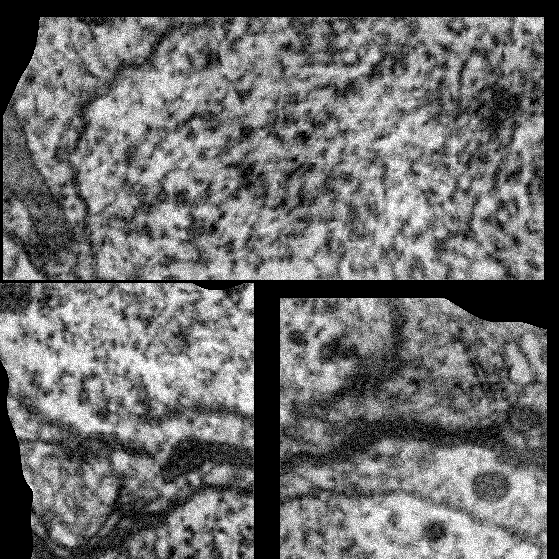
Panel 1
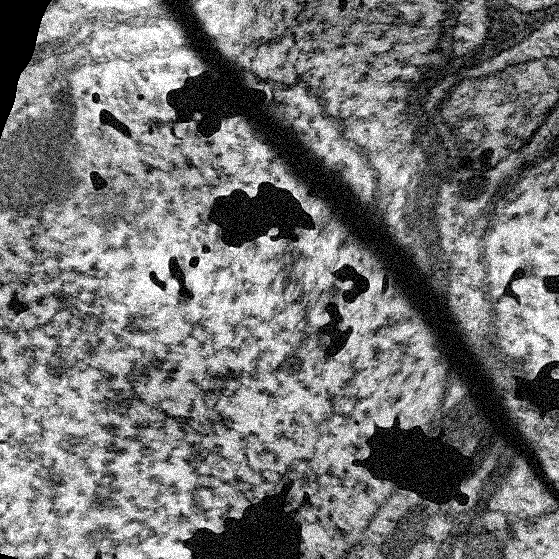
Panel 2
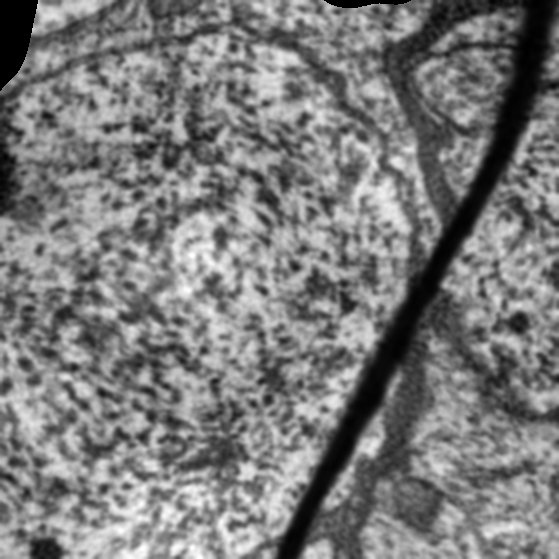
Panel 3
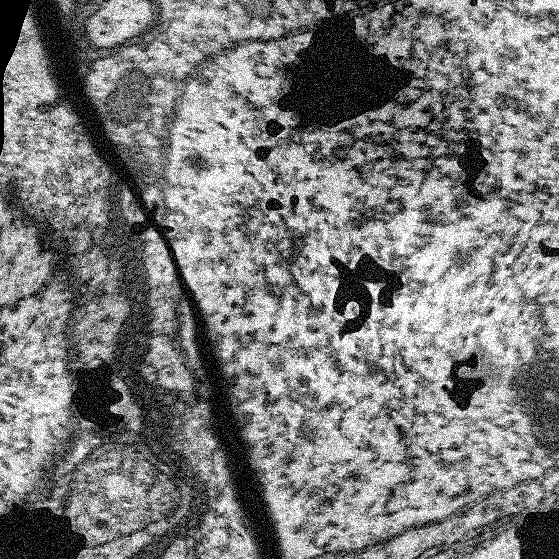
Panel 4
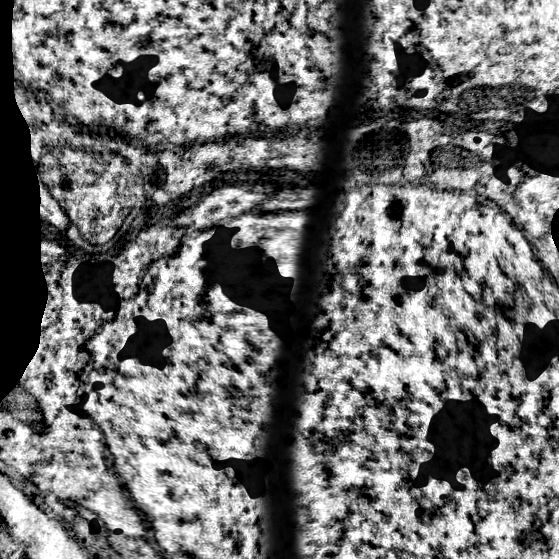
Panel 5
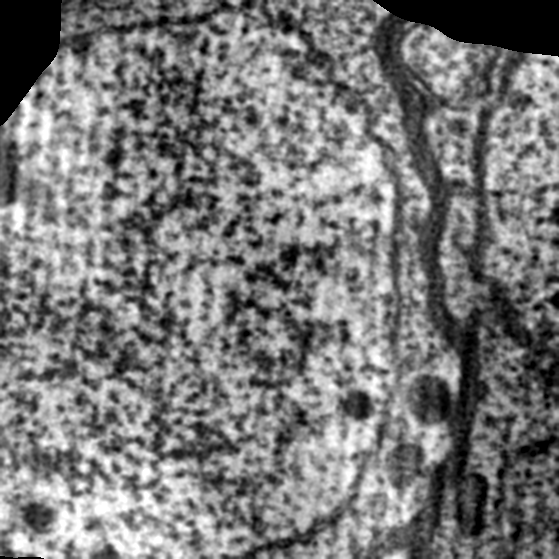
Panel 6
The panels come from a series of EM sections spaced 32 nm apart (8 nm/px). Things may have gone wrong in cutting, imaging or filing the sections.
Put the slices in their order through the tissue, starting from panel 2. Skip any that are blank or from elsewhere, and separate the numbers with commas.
2, 4, 5, 6, 3, 1

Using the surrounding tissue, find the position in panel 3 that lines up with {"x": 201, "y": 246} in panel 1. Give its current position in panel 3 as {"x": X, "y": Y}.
{"x": 150, "y": 154}

